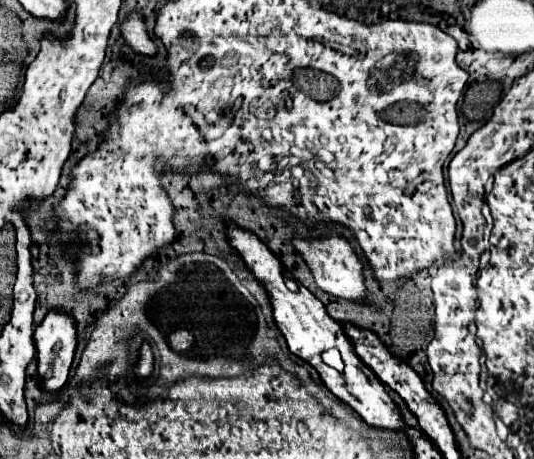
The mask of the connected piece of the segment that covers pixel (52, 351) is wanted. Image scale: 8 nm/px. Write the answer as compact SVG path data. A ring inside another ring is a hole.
M51 309L41 325L35 329L35 347L37 347L37 359L39 359L39 385L45 391L59 391L67 377L69 369L73 363L75 347L77 347L77 329L75 329L75 319L69 313L55 311Z

